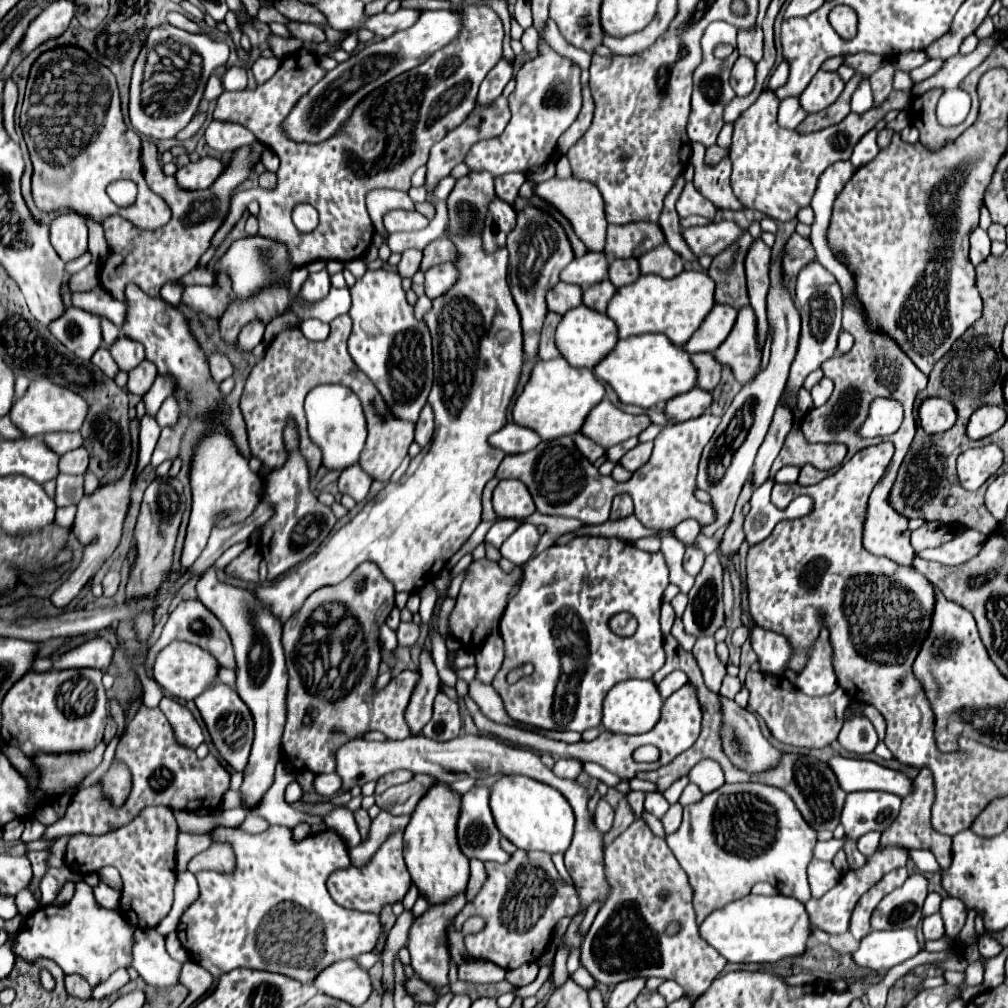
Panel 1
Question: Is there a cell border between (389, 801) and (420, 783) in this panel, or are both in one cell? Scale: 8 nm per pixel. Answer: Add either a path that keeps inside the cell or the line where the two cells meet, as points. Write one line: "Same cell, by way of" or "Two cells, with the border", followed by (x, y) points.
Same cell, by way of (404, 794)

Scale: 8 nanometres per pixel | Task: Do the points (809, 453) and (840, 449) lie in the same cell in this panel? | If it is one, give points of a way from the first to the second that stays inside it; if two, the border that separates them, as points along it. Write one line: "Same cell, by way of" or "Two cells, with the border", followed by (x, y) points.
Same cell, by way of (828, 464)

